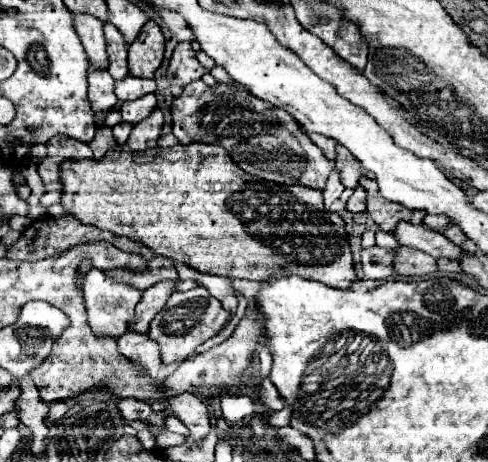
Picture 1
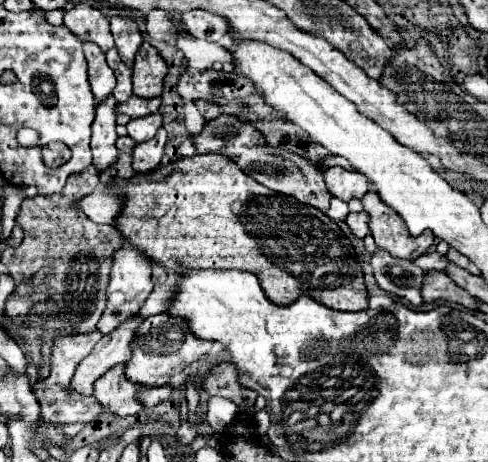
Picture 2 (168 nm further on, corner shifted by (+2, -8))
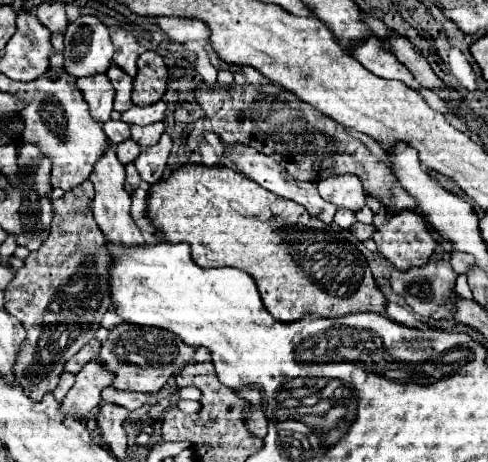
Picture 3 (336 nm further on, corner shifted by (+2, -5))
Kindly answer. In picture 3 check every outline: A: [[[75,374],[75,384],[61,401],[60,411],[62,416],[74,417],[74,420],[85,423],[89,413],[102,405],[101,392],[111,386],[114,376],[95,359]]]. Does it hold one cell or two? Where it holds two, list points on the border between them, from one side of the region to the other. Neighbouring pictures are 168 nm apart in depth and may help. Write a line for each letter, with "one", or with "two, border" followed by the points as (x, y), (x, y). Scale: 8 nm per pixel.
A: one

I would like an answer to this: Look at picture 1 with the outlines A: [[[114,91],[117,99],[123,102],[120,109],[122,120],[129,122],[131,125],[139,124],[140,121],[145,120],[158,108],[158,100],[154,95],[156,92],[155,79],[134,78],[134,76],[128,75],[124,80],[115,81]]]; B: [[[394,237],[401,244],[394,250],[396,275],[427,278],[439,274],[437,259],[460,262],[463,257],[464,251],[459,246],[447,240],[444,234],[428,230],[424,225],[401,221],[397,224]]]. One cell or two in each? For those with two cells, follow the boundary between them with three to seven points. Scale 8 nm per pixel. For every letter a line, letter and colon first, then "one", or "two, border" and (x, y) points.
A: two, border (153, 94), (146, 93), (136, 99), (123, 102)
B: two, border (401, 245), (425, 251), (436, 259)

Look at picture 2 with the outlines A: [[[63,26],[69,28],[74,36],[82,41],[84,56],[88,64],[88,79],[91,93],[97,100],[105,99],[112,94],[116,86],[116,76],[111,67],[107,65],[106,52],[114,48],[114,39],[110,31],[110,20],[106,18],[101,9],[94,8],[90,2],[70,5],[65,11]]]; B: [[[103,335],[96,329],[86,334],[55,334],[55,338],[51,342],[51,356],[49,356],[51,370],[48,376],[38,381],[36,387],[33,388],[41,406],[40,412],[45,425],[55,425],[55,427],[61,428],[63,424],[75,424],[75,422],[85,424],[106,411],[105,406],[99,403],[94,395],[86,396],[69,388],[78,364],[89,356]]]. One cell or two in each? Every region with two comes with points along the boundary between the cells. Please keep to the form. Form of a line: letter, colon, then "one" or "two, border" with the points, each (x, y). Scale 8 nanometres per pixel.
A: two, border (82, 43), (88, 39), (96, 43), (105, 52)
B: one

